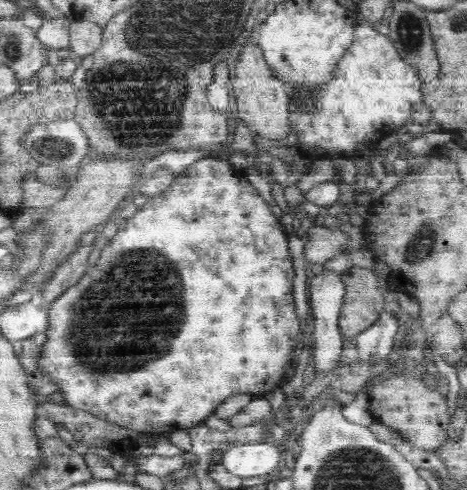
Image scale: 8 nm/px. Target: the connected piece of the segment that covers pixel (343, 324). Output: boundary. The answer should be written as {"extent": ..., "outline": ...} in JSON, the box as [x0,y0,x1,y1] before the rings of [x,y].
{"extent":[338,265,385,339],"outline":[[[353,265],[340,273],[345,286],[344,304],[338,323],[342,337],[355,339],[385,311],[381,283],[373,270]]]}

